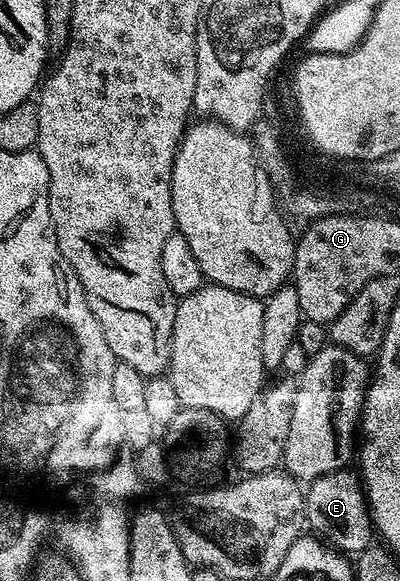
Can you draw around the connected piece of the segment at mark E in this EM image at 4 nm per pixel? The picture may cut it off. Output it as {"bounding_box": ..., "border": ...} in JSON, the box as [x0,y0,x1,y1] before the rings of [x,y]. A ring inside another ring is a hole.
{"bounding_box":[305,469,375,557],"border":[[[353,469],[332,471],[323,477],[313,480],[305,491],[305,518],[307,527],[314,536],[320,537],[337,553],[344,553],[349,557],[356,557],[366,551],[375,539],[373,519],[369,515],[369,502],[365,496],[365,487],[361,483],[360,474]]]}

